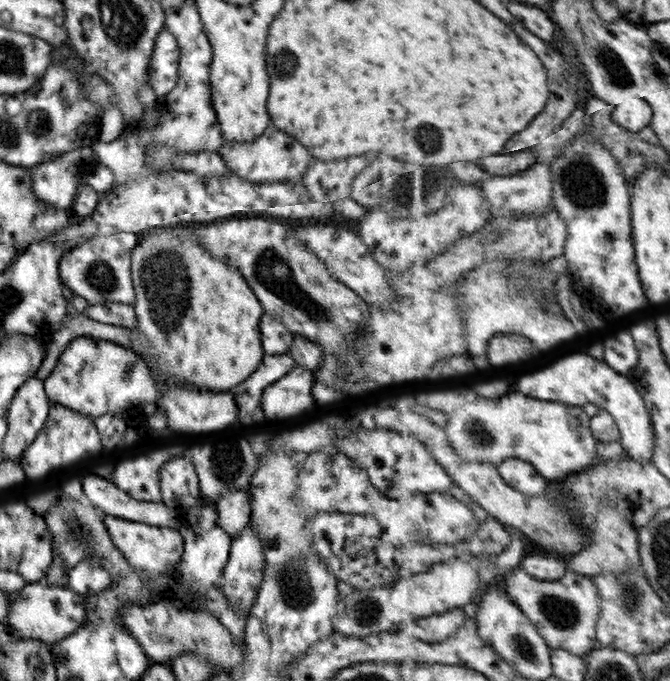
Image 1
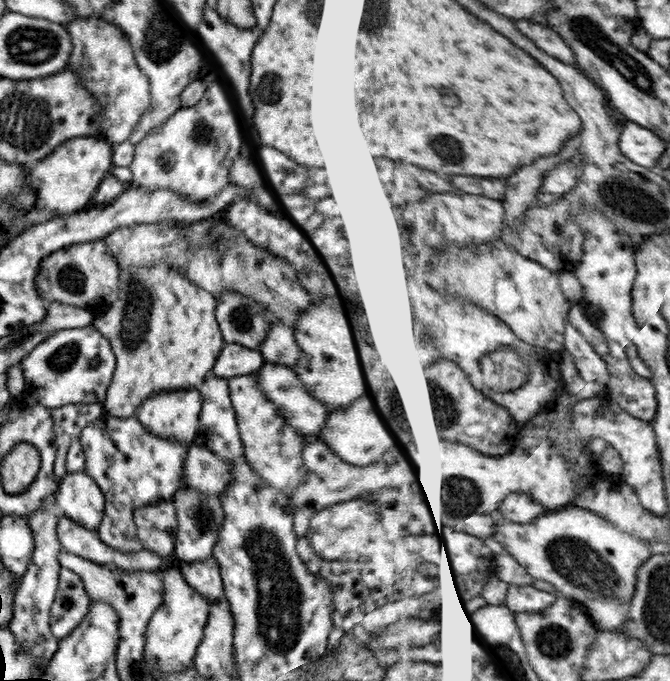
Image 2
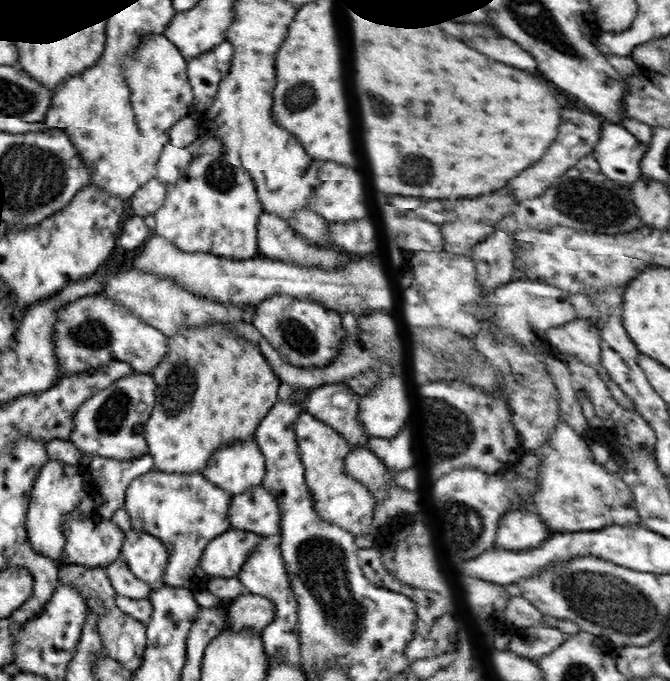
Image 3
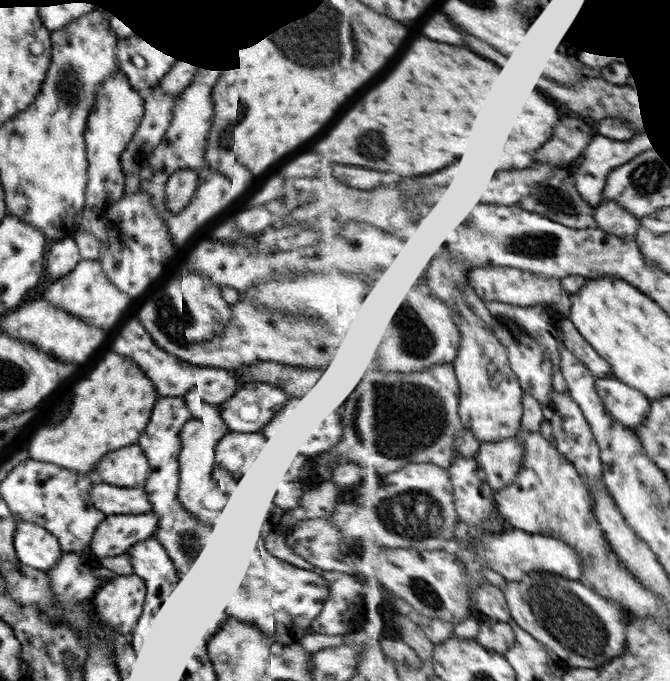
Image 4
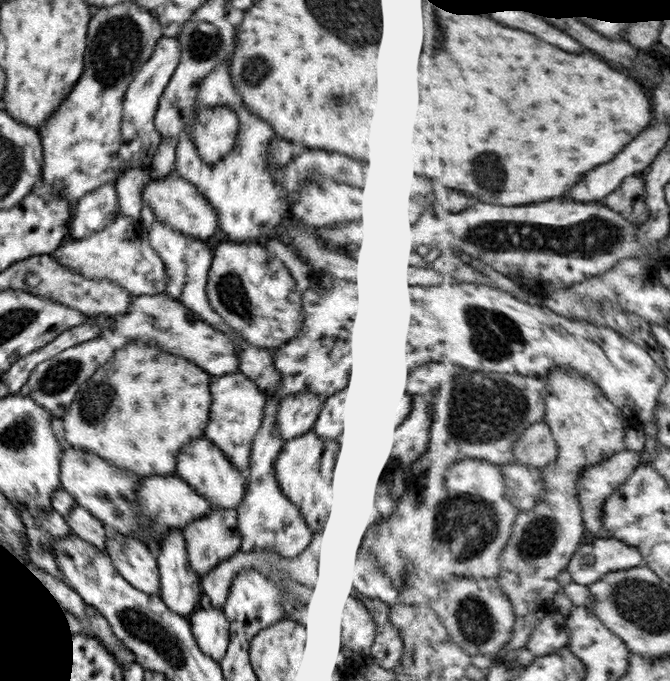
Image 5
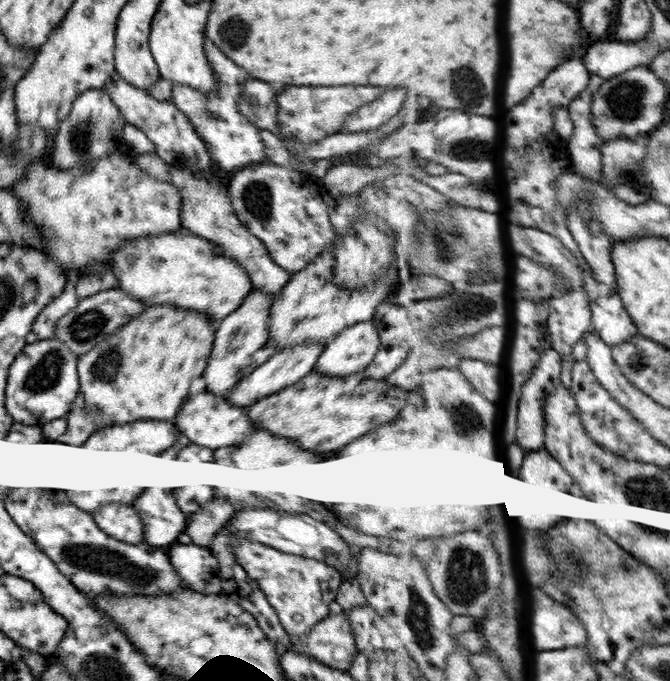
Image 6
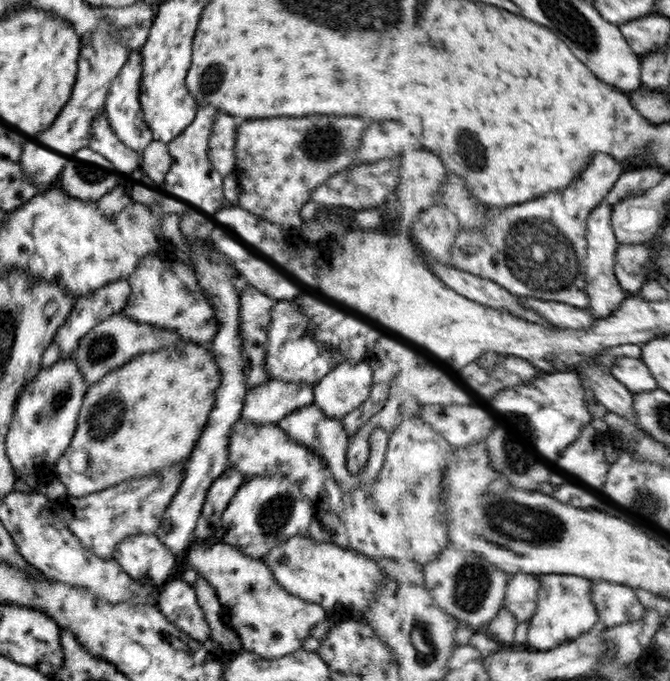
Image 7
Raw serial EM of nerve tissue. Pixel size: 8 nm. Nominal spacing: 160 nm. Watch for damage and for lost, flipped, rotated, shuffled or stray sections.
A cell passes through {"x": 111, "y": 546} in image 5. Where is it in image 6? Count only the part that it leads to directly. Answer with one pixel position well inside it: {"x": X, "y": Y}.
{"x": 119, "y": 521}

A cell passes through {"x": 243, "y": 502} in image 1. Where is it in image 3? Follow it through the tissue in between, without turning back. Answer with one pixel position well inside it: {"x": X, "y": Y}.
{"x": 249, "y": 612}

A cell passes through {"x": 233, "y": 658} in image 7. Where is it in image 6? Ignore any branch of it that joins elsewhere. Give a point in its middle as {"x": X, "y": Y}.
{"x": 332, "y": 645}

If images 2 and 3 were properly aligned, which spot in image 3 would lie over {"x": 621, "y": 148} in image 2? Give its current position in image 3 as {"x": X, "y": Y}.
{"x": 588, "y": 149}

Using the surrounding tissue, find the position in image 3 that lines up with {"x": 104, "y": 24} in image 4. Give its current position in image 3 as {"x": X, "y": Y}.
{"x": 155, "y": 5}

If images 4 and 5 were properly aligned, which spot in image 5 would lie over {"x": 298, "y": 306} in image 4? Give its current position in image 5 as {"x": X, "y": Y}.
{"x": 419, "y": 317}

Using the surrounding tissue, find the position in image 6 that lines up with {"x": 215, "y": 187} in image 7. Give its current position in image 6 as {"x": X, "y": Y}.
{"x": 238, "y": 145}

